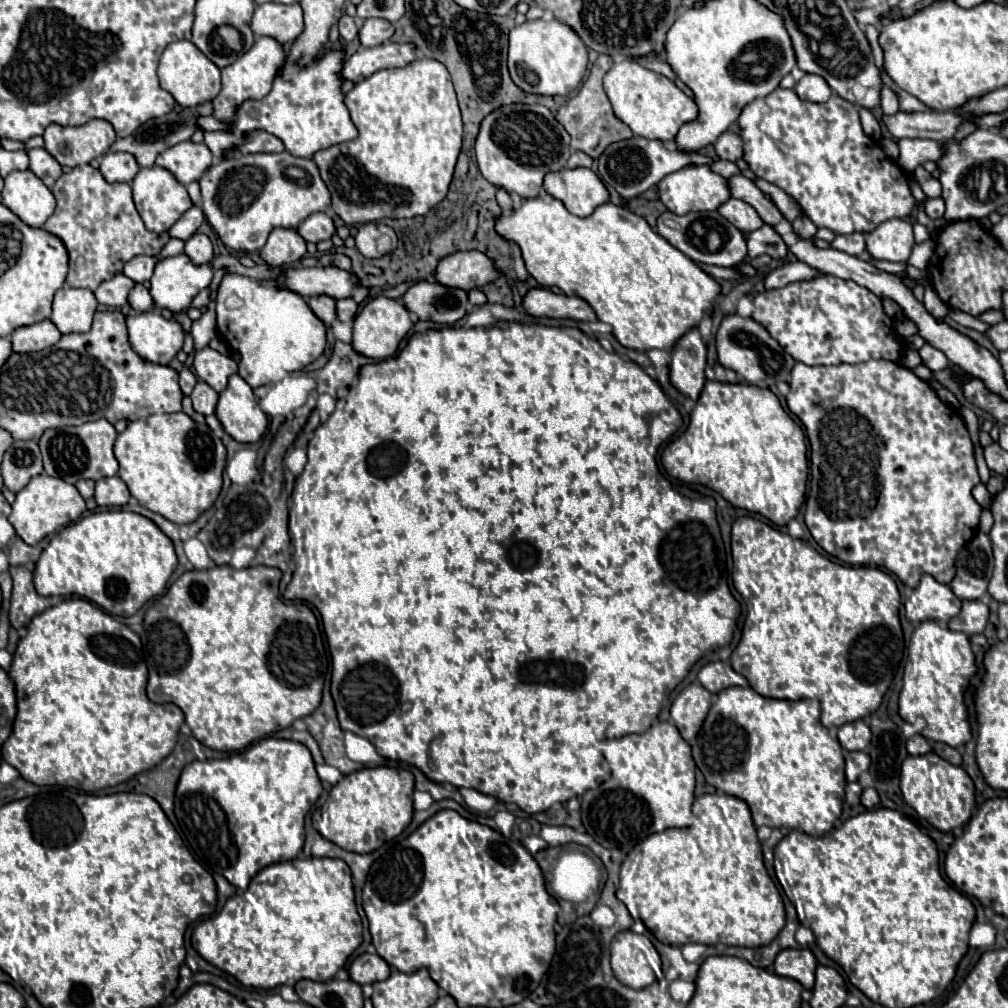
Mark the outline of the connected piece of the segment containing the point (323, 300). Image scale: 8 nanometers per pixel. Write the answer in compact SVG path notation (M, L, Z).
M315 296L315 298L309 298L307 304L315 312L315 316L327 326L331 326L337 320L337 306L331 296Z

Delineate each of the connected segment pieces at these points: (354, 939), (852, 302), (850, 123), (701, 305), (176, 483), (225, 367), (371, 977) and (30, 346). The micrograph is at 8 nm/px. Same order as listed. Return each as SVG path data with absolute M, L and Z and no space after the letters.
M305 858L297 860L295 866L293 862L277 862L263 868L243 896L231 896L217 916L195 926L191 944L207 962L235 976L241 984L269 990L281 984L293 986L303 978L331 980L361 944L361 930L349 866L339 858Z
M819 274L811 280L799 280L793 284L787 284L783 288L765 290L755 296L753 300L753 320L763 324L767 332L789 352L795 360L815 366L815 364L859 364L873 358L885 358L885 360L899 360L903 354L903 344L893 334L893 320L885 314L881 298L877 298L871 290L855 284L853 280L843 280L837 276Z
M775 88L769 96L755 100L755 104L749 104L743 110L743 116L737 120L737 128L741 128L741 140L745 148L743 158L751 170L759 178L793 196L803 212L819 228L825 226L833 234L871 232L871 228L883 220L909 216L915 206L915 198L907 186L907 174L883 152L883 148L873 138L865 136L859 122L859 106L835 96L835 92L825 104L813 104L801 100L795 90Z
M541 196L521 200L509 216L495 216L495 232L521 248L521 256L527 272L537 280L539 286L557 286L567 296L583 298L601 322L613 326L615 338L633 350L671 350L673 344L693 326L699 324L703 310L711 310L719 284L707 276L691 258L673 248L665 238L655 234L651 226L637 214L623 206L605 202L595 208L587 218L571 214L565 204L557 198L545 202Z
M153 414L143 420L131 422L125 432L121 432L115 440L115 458L119 462L119 478L127 484L131 496L139 500L151 512L161 514L163 518L179 524L187 524L197 520L207 508L217 500L223 486L223 468L225 468L225 446L213 434L207 424L193 422L187 414Z
M205 346L199 352L195 352L193 368L195 368L195 374L203 382L207 382L215 392L221 392L227 384L229 374L237 372L237 362L233 358L223 356L217 350Z
M361 954L349 964L349 976L357 984L373 984L389 978L389 964L377 954Z
M41 320L37 324L17 328L9 338L15 352L39 352L57 344L61 332L51 320Z

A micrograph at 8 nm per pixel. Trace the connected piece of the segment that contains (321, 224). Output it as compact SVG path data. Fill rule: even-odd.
M315 212L311 216L307 216L299 226L297 232L307 240L307 242L321 242L321 240L329 240L337 230L333 224L333 218L325 212Z

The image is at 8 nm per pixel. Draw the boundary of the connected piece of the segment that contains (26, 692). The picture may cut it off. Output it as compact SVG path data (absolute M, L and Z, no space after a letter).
M71 598L71 600L63 600L57 606L47 608L45 612L37 614L29 628L27 628L27 636L19 640L15 656L13 656L13 664L9 670L11 680L15 682L15 690L17 690L17 718L13 724L13 732L11 736L5 740L3 744L3 760L9 762L13 768L19 770L19 774L33 784L49 784L49 786L71 786L71 788L83 788L87 793L97 792L109 786L117 786L125 780L129 780L131 776L151 770L155 764L159 764L175 746L177 742L177 734L179 728L185 721L184 714L175 704L155 704L147 698L145 694L145 684L147 684L147 666L143 660L143 648L141 648L141 640L139 636L125 624L117 622L115 618L111 618L109 614L105 614L101 608L97 608L95 604L91 604L89 600L83 598Z

